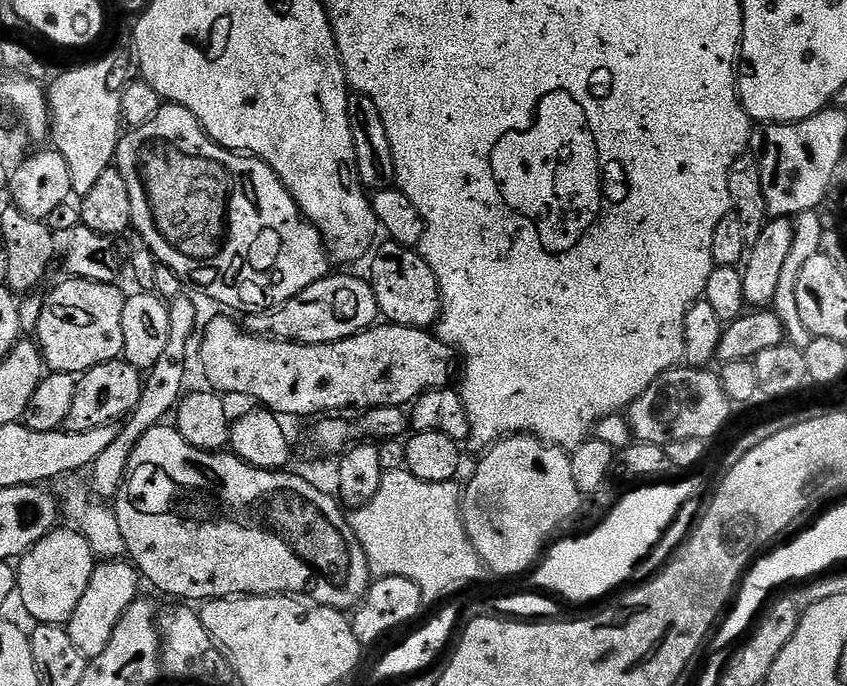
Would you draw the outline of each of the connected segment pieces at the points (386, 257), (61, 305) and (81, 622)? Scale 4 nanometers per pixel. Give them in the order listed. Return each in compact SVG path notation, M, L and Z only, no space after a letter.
M385 242L375 249L370 283L377 296L379 315L389 324L401 324L407 328L431 329L440 318L440 287L434 270L421 258L419 251L404 248L400 244Z
M64 278L64 281L49 294L40 308L40 317L36 320L35 339L44 354L44 363L53 372L71 372L83 374L94 366L102 366L111 360L119 360L124 355L122 342L122 310L126 292L116 284L103 284L89 280Z
M127 559L105 560L97 563L92 572L90 586L86 586L86 594L78 601L74 614L70 614L66 625L70 634L70 642L78 646L78 650L86 657L102 654L106 646L110 646L110 638L114 638L114 628L122 622L122 614L141 595L142 577L135 564Z

